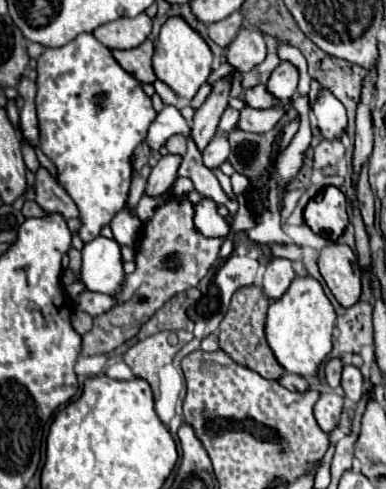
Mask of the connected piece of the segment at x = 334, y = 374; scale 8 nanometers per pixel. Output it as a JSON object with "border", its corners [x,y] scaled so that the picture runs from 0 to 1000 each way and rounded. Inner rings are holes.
{"border":[[[858,732],[847,744],[842,744],[842,777],[847,785],[873,798],[878,793],[878,773],[883,773],[883,736],[878,732]]]}

